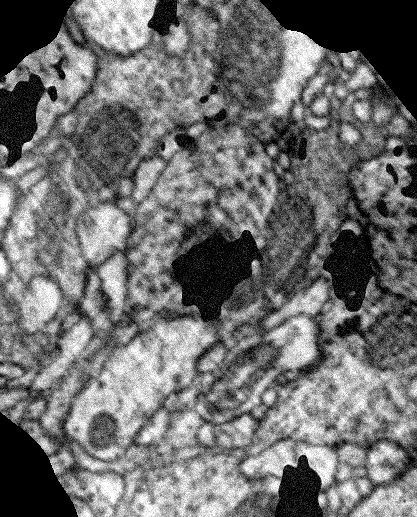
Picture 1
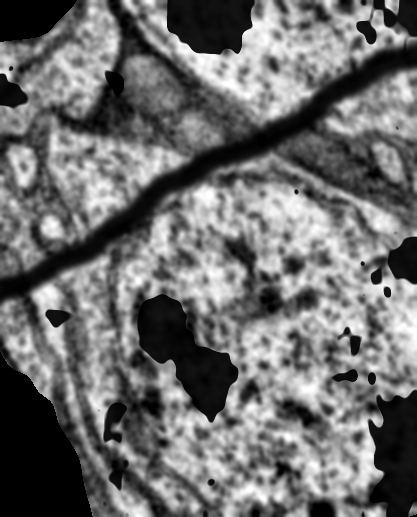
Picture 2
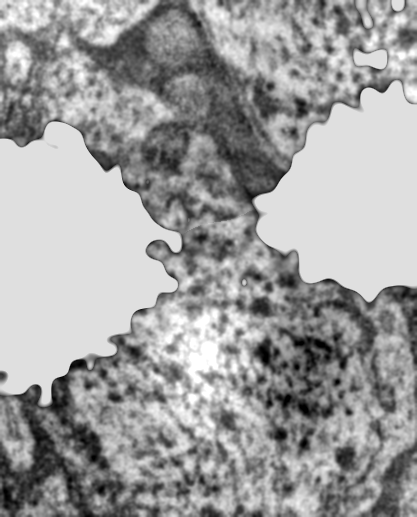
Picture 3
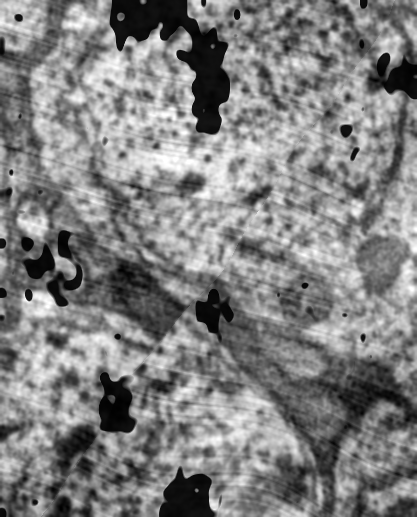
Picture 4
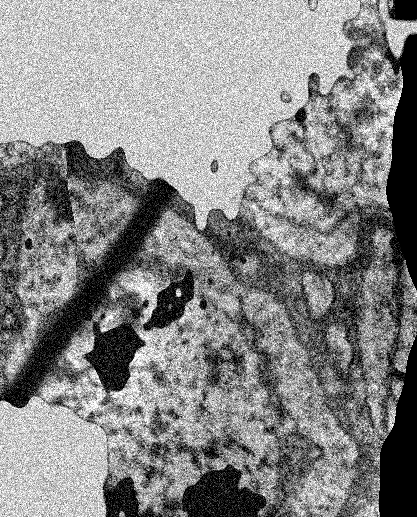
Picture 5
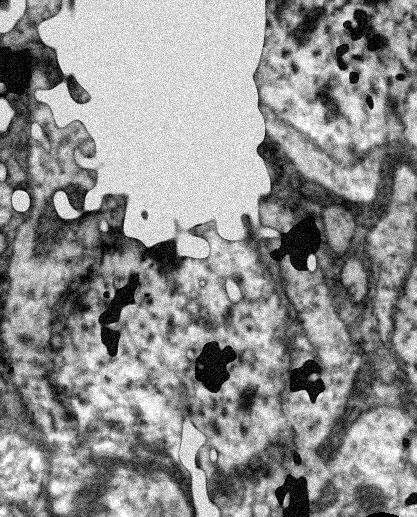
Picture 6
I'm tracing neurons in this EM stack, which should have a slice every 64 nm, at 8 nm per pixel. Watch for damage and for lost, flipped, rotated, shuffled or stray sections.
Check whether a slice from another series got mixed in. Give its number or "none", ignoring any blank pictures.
1

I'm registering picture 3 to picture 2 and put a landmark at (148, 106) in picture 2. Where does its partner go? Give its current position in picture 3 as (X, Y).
(163, 54)

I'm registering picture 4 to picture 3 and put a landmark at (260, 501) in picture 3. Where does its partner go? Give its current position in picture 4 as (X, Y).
(191, 6)

